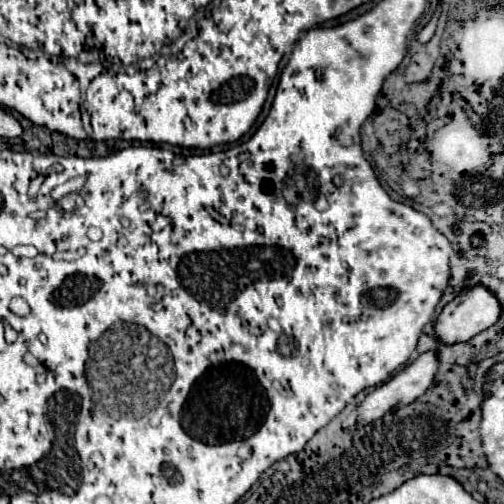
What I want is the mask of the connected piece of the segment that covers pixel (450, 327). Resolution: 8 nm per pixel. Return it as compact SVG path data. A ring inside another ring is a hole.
M473 286L451 300L435 322L435 336L441 344L469 342L497 322L501 314L497 298L483 286Z

